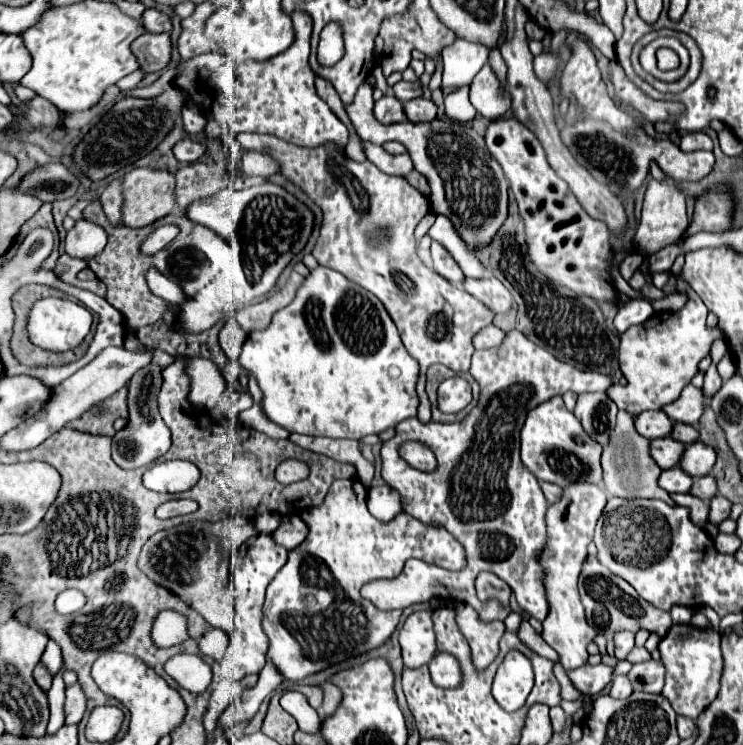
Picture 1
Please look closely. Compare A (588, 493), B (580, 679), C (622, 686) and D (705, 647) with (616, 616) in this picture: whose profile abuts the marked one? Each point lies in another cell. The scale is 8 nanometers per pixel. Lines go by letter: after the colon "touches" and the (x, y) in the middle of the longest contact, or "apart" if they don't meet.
A: touches (581, 601)
B: apart
C: apart
D: touches (667, 631)

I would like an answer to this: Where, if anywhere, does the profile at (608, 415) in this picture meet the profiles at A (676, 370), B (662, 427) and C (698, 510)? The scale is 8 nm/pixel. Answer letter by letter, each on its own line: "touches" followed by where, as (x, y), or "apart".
A: touches (612, 400)
B: apart
C: apart

